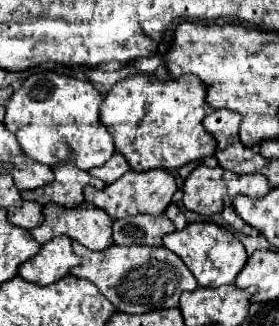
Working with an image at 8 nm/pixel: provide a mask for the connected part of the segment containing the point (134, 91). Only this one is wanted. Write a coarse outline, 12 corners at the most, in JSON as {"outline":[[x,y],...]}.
{"outline":[[198,77],[116,83],[100,121],[134,171],[216,153]]}

